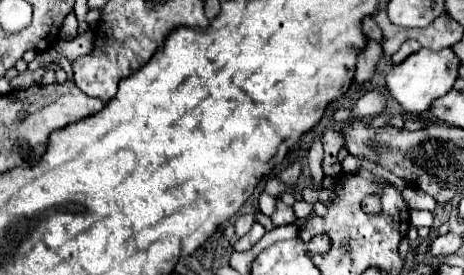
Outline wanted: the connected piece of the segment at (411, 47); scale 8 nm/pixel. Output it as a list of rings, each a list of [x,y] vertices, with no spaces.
[[[410,39],[410,41],[406,41],[406,43],[404,43],[404,45],[402,45],[402,47],[400,47],[396,53],[394,53],[392,61],[398,65],[398,63],[402,63],[402,61],[404,61],[408,55],[416,53],[418,49],[422,49],[422,45],[420,45],[418,41],[412,41],[412,39]]]

